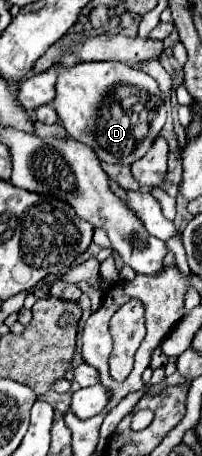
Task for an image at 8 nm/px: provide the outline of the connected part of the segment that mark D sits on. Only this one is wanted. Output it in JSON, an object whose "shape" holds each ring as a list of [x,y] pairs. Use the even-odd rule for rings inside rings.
{"shape":[[[84,61],[70,69],[62,67],[56,79],[54,111],[58,113],[66,133],[92,147],[100,161],[126,165],[132,165],[150,149],[150,143],[166,121],[164,95],[160,93],[158,83],[148,73],[116,61]],[[110,89],[136,89],[132,91],[136,97],[128,95],[128,101],[122,99],[122,103],[114,97],[112,103],[104,105]]]}

